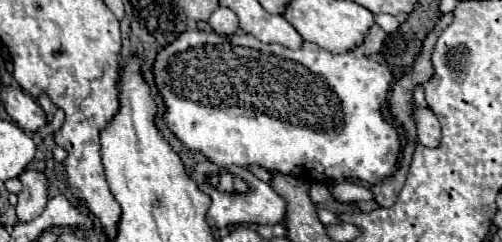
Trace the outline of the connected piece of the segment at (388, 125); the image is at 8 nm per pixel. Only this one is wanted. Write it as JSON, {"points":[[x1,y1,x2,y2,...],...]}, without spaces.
{"points":[[377,24,361,46,345,54,331,54,311,42,305,42,299,50,289,50,281,44,263,44,251,34,241,34,239,42,233,38,187,30,173,44,165,46,155,60,155,84,167,106,165,120,189,150,205,154,223,168,233,164,241,168,261,166,269,172,321,184,361,180,373,186,395,174,401,138,393,120,385,116,393,76,387,66,369,60,369,54,377,54,387,38]]}

